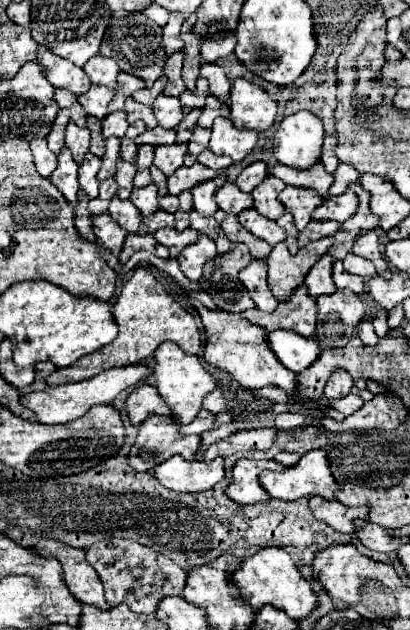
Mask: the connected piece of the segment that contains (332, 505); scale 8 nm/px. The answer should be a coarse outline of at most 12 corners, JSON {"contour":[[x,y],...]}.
{"contour":[[311,496],[317,520],[337,532],[355,532],[353,520],[365,520],[367,506],[351,508],[337,500]]}

